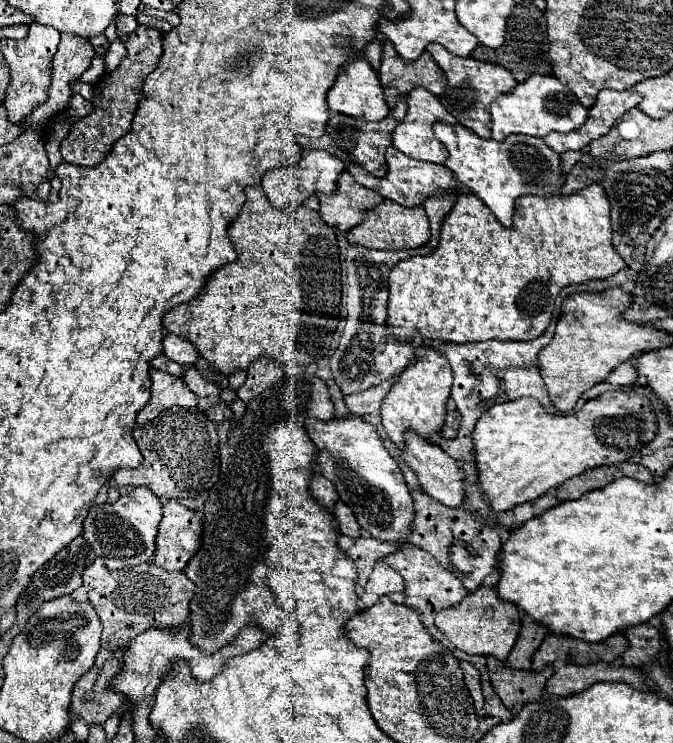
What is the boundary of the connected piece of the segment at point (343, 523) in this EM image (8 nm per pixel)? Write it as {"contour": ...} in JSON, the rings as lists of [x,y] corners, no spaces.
{"contour":[[[339,501],[339,503],[335,505],[333,513],[335,513],[337,521],[339,521],[341,533],[357,541],[357,539],[361,537],[361,527],[359,527],[359,523],[357,523],[357,519],[355,519],[353,511],[351,511],[351,509],[349,509],[349,507],[347,507],[343,501]]]}

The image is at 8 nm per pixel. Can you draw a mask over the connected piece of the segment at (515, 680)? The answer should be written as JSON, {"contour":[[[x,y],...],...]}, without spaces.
{"contour":[[[487,657],[487,669],[495,693],[509,709],[513,709],[515,705],[541,701],[545,685],[553,675],[553,667],[545,667],[543,671],[533,673],[533,671],[511,669],[503,661],[497,661],[493,657]]]}

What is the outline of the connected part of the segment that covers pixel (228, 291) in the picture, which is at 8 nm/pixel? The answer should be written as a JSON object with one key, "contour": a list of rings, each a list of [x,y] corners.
{"contour":[[[261,185],[247,187],[245,197],[247,201],[243,203],[239,217],[229,225],[229,239],[239,259],[213,271],[195,299],[167,311],[163,315],[163,327],[169,333],[189,339],[199,355],[225,375],[233,369],[247,369],[251,361],[261,355],[275,357],[285,365],[315,363],[319,361],[319,315],[339,315],[341,275],[335,233],[327,227],[327,231],[319,235],[319,213],[303,205],[295,211],[277,211],[265,197]]]}

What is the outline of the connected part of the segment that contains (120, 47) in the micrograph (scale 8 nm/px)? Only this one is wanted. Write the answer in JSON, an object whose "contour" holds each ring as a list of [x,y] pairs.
{"contour":[[[121,39],[113,41],[113,43],[109,45],[109,49],[107,49],[107,55],[105,55],[105,71],[113,71],[113,69],[121,63],[121,59],[123,59],[125,55],[127,55],[125,43],[123,43]]]}

